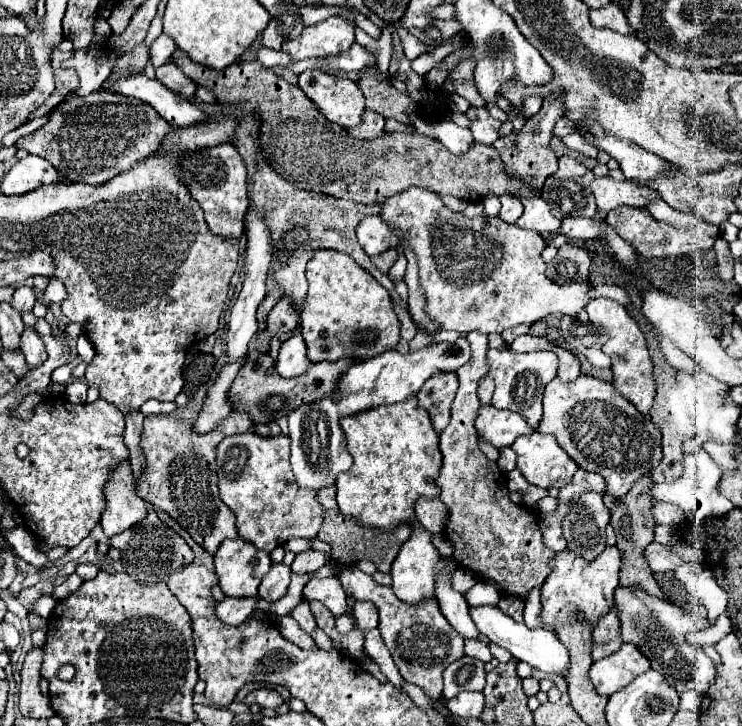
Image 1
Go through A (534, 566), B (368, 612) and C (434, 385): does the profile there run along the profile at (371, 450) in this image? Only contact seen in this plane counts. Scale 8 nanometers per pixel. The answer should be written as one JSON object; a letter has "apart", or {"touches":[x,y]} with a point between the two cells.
{"A":{"touches":[440,466]},"B":"apart","C":{"touches":[428,415]}}

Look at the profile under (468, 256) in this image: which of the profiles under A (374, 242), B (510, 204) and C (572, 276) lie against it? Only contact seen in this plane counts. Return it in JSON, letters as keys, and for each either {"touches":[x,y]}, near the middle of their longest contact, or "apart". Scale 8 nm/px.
{"A":{"touches":[389,226]},"B":{"touches":[505,221]},"C":{"touches":[559,283]}}

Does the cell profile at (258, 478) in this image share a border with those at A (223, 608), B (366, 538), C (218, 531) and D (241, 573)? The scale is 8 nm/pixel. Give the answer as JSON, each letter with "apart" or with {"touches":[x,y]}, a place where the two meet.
{"A":"apart","B":{"touches":[324,512]},"C":{"touches":[217,478]},"D":{"touches":[252,543]}}

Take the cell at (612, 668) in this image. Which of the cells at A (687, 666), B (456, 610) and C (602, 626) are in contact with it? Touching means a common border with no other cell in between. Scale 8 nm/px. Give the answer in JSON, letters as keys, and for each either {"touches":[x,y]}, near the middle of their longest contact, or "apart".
{"A":{"touches":[640,651]},"B":"apart","C":{"touches":[610,654]}}

